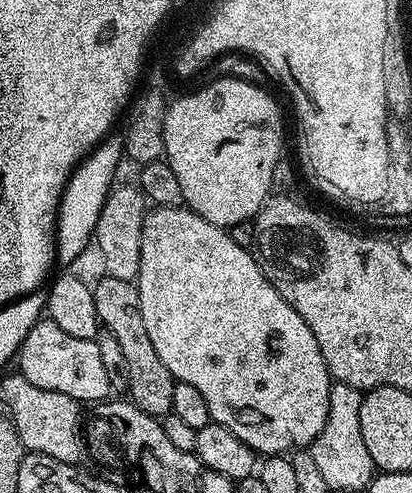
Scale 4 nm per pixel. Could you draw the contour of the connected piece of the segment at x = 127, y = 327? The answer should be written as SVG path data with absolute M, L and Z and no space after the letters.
M106 275L105 278L92 286L95 297L95 313L97 322L111 337L119 341L123 349L124 359L128 362L130 387L128 398L139 409L143 409L154 417L164 417L172 412L171 393L174 377L159 361L159 353L155 353L155 345L151 345L151 337L143 326L143 313L139 309L139 293L134 281L119 281L119 277Z

